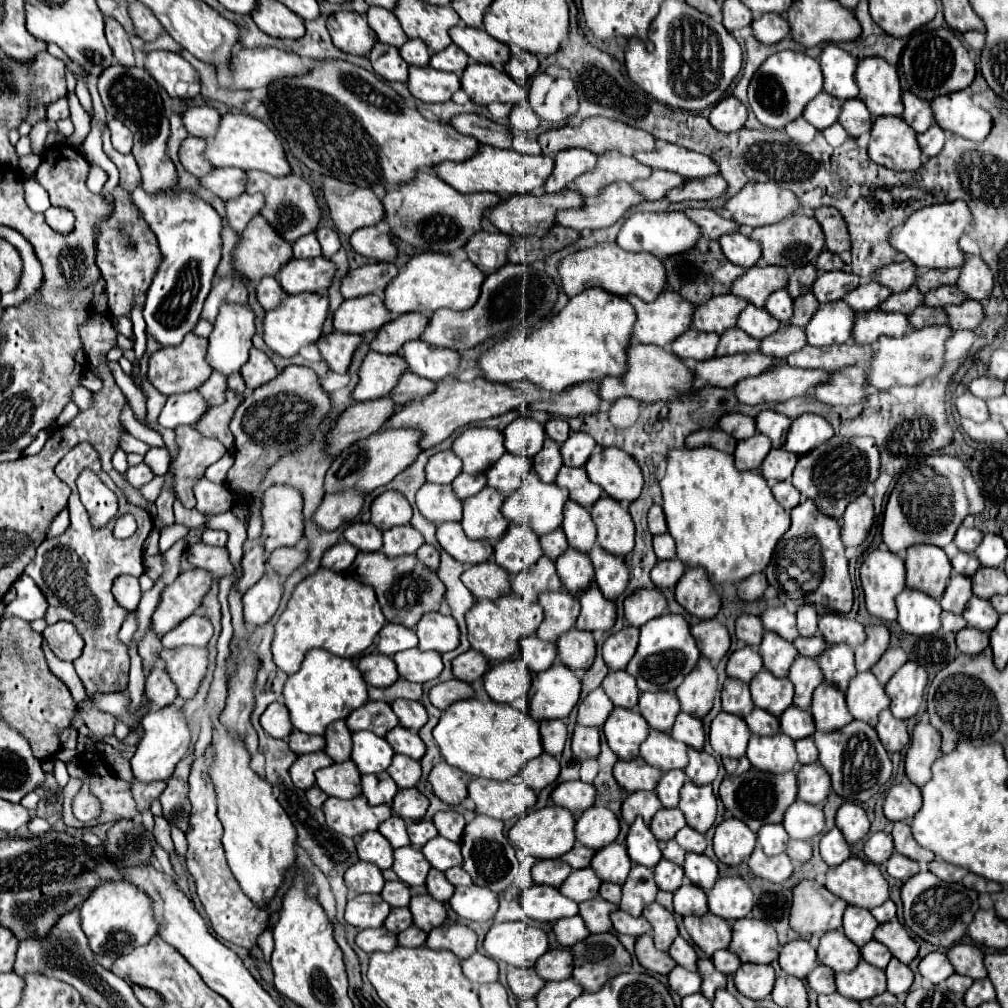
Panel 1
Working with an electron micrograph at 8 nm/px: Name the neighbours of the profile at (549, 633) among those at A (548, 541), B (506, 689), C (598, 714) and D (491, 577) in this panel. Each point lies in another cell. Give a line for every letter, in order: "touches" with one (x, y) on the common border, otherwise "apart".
A: apart
B: apart
C: apart
D: apart

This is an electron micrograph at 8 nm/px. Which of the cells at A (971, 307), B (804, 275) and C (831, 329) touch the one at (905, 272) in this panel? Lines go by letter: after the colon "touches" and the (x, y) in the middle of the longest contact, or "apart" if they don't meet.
A: apart
B: apart
C: apart

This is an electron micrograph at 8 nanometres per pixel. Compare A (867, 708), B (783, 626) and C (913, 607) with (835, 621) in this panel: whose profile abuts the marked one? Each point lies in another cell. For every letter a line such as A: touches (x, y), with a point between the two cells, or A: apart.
A: apart
B: apart
C: apart

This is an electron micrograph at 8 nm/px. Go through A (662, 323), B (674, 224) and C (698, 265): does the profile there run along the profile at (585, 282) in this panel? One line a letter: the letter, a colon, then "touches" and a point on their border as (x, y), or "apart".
A: touches (645, 300)
B: touches (638, 252)
C: touches (665, 273)

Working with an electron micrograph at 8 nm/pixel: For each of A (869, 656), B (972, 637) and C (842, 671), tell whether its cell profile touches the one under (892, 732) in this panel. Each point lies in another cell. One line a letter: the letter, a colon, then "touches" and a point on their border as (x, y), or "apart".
A: apart
B: apart
C: apart

